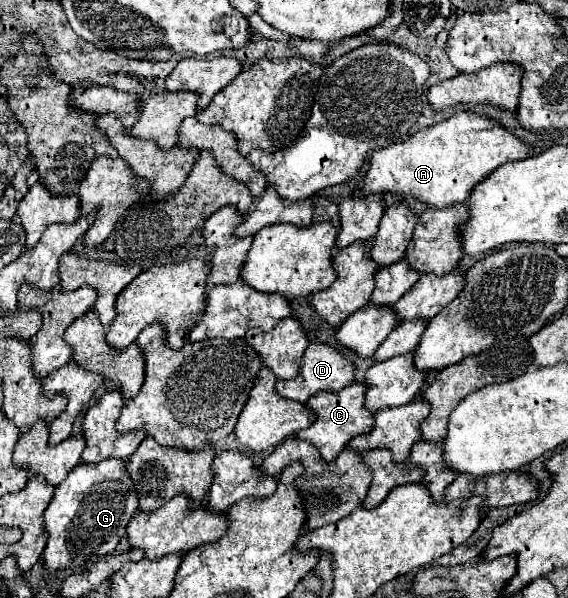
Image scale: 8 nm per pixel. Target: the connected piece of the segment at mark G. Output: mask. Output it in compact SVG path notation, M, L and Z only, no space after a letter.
M106 459L100 463L92 463L92 465L88 463L76 465L70 471L70 475L56 487L52 501L44 511L44 529L48 533L48 543L42 555L42 565L50 573L58 573L64 569L80 567L80 561L82 561L82 567L88 567L90 563L98 561L98 557L106 557L114 553L116 545L126 535L126 525L136 513L136 507L138 507L138 497L126 473L126 461Z

